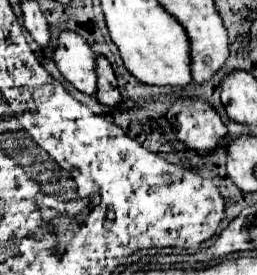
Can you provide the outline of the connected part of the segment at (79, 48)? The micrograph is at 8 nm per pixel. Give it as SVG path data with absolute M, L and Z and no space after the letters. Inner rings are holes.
M62 31L54 51L54 63L62 77L84 95L96 93L96 53L74 31Z

